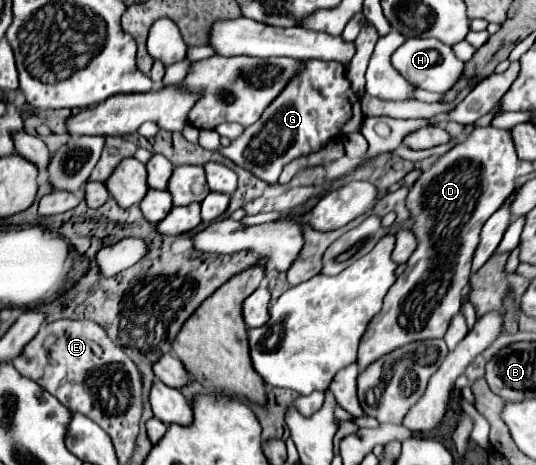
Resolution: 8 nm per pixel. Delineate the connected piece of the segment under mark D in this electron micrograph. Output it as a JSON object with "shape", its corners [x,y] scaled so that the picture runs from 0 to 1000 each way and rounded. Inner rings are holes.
{"shape":[[[886,271],[875,292],[834,323],[804,361],[785,370],[756,430],[771,473],[767,499],[778,512],[778,533],[756,585],[722,628],[715,667],[688,692],[674,727],[670,796],[681,796],[700,770],[752,740],[826,727],[841,680],[860,662],[864,619],[875,611],[897,490],[961,404],[965,357],[968,344],[950,280]]]}

